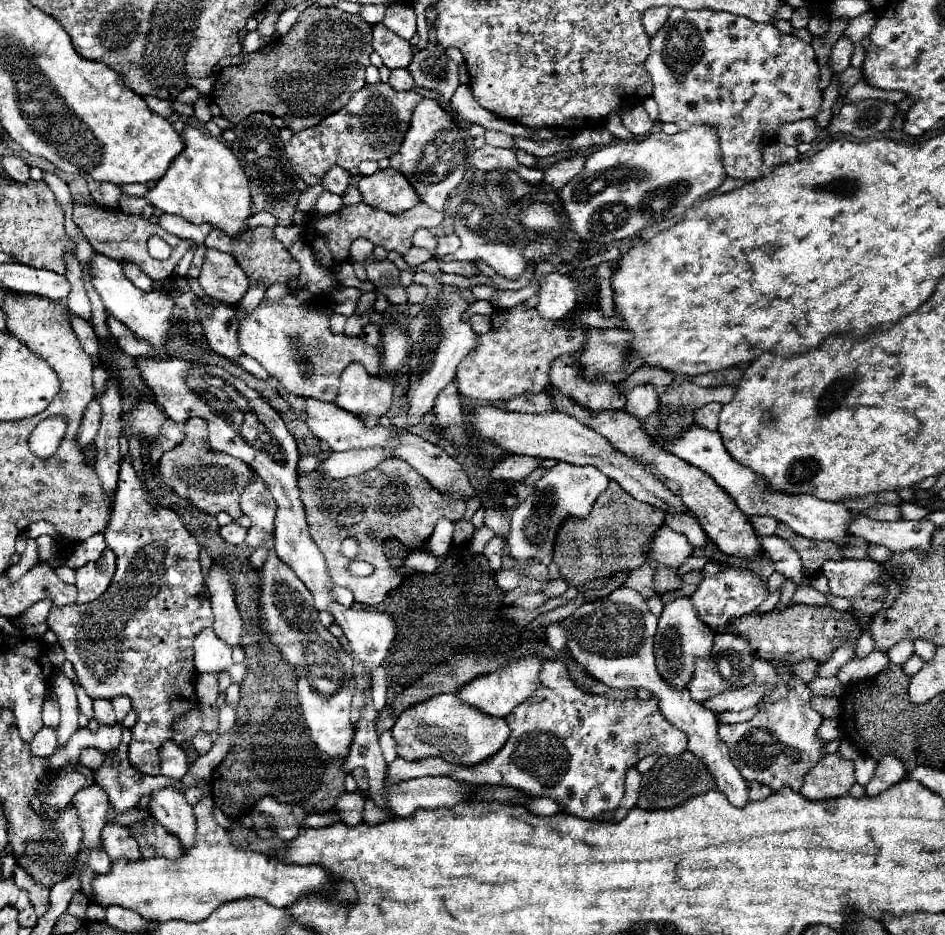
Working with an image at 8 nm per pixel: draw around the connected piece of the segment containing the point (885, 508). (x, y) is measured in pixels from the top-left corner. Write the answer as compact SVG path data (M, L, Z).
M876 503L872 507L866 509L866 515L878 521L900 521L902 513L898 505L890 505L890 503Z

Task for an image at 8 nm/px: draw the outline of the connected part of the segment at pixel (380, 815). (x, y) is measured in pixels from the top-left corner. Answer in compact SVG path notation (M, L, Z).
M370 799L366 801L366 807L364 807L364 823L382 823L382 821L390 821L394 815L378 805L374 805Z

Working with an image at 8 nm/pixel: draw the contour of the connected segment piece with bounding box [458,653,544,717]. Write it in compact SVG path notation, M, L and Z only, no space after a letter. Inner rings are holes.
M526 655L526 657L518 657L508 661L504 667L474 677L470 683L466 683L464 687L460 687L460 697L464 703L472 703L474 707L480 707L480 711L488 713L488 715L496 715L496 717L506 717L516 705L524 703L526 699L530 699L534 695L534 691L540 687L540 671L544 665L544 657L542 655Z

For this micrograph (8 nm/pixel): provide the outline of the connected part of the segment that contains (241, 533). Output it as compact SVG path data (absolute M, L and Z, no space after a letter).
M228 523L228 525L220 527L220 537L224 541L232 543L232 545L240 545L246 539L246 529L240 527L240 525L236 525L236 523Z

